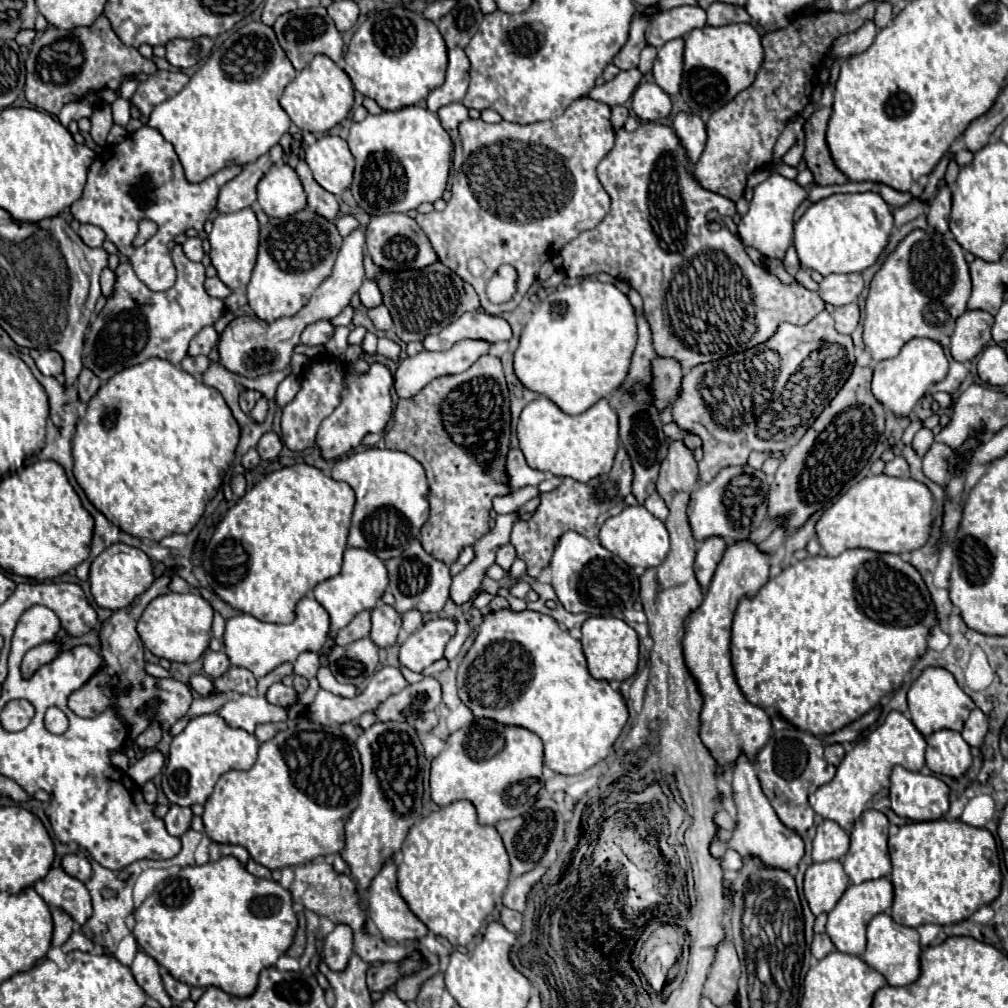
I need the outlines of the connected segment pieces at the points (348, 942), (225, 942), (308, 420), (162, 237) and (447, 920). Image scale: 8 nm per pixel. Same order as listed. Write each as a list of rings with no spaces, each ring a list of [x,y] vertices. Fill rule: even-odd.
[[[336,923],[334,931],[326,935],[324,959],[330,969],[340,971],[346,967],[352,953],[352,937],[354,937],[354,931],[350,927],[344,927],[344,923]]]
[[[222,857],[220,861],[210,861],[206,865],[182,867],[178,875],[156,885],[154,893],[134,911],[134,919],[132,935],[138,947],[170,971],[174,979],[190,987],[214,985],[236,997],[248,997],[254,993],[260,971],[272,967],[276,959],[286,953],[298,927],[290,893],[276,881],[250,875],[236,857]]]
[[[318,361],[306,369],[306,373],[302,377],[300,393],[296,395],[296,399],[292,403],[288,403],[284,407],[282,439],[288,449],[302,451],[302,449],[308,449],[314,445],[314,437],[316,437],[316,431],[318,431],[322,419],[326,419],[340,403],[342,383],[344,383],[344,365],[338,361]]]
[[[140,127],[126,141],[94,159],[88,171],[84,193],[72,205],[72,215],[80,223],[92,223],[100,227],[106,233],[106,239],[110,239],[118,251],[130,259],[138,279],[148,289],[168,291],[176,281],[176,269],[168,255],[170,241],[190,227],[196,231],[204,229],[210,211],[216,207],[220,187],[240,173],[240,169],[240,165],[226,167],[200,185],[188,183],[174,147],[156,129]],[[142,219],[154,221],[158,231],[148,239],[148,247],[132,247]]]
[[[454,801],[416,823],[400,853],[398,891],[412,913],[454,947],[470,945],[510,879],[510,861],[498,831],[476,821],[470,801]]]

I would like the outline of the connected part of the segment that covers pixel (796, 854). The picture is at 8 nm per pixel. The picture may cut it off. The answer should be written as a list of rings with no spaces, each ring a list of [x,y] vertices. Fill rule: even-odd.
[[[744,753],[738,755],[734,769],[732,769],[732,793],[734,793],[734,803],[738,807],[732,847],[742,857],[760,859],[762,867],[776,867],[782,871],[792,871],[794,867],[798,867],[800,859],[804,857],[804,841],[798,833],[794,833],[782,825],[782,821],[778,819],[776,811],[772,809],[770,801],[766,799],[766,795],[760,787],[760,779],[756,775],[754,761],[750,761]]]

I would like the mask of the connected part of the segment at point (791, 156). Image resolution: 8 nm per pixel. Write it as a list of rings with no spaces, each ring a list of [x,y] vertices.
[[[798,139],[798,143],[784,155],[782,161],[784,161],[786,165],[790,165],[790,167],[796,167],[796,165],[800,163],[800,159],[802,159],[802,147],[804,147],[804,145],[802,145],[802,139]]]

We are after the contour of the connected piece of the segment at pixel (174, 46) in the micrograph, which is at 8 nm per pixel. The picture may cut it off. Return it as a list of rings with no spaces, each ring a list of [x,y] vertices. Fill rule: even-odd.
[[[198,37],[192,41],[186,39],[172,39],[166,43],[166,59],[176,69],[188,69],[200,65],[212,53],[214,41],[210,37]]]

